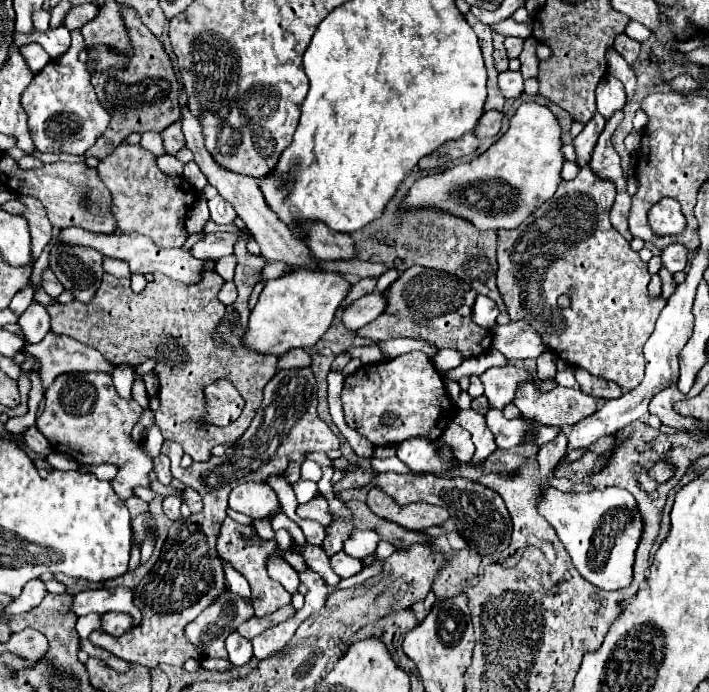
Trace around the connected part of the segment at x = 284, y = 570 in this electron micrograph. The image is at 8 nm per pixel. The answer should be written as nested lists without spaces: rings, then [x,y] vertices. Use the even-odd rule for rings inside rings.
[[[269,560],[269,576],[277,580],[289,594],[297,594],[297,588],[301,584],[299,574],[285,560]]]

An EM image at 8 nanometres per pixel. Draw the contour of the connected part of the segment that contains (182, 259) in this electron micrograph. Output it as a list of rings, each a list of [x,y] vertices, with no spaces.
[[[67,228],[61,230],[61,234],[57,238],[51,240],[51,244],[43,250],[43,254],[37,258],[37,264],[33,266],[33,276],[31,280],[37,284],[41,280],[41,272],[47,270],[49,266],[49,248],[57,242],[67,242],[67,244],[83,244],[89,248],[99,250],[103,256],[109,258],[117,258],[117,260],[125,260],[131,266],[131,272],[139,272],[139,274],[153,274],[153,272],[161,272],[173,280],[179,280],[183,284],[197,284],[201,280],[201,274],[207,270],[203,260],[193,258],[189,252],[183,250],[165,250],[165,248],[157,248],[147,236],[133,236],[133,234],[115,234],[115,236],[97,236],[93,232],[85,232],[83,228]]]

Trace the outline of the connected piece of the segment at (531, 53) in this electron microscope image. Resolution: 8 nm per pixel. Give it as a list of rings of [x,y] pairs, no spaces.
[[[527,38],[525,40],[525,48],[519,56],[521,60],[521,74],[523,78],[533,78],[537,76],[537,70],[539,70],[539,58],[535,56],[535,46],[537,46],[537,40],[535,38]]]

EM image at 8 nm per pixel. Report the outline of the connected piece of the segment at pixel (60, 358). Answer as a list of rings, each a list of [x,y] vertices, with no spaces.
[[[51,332],[37,344],[24,342],[24,349],[35,356],[41,364],[43,388],[49,388],[53,380],[61,374],[71,372],[105,372],[113,374],[113,364],[109,364],[97,350],[69,340],[67,336],[53,336]]]

